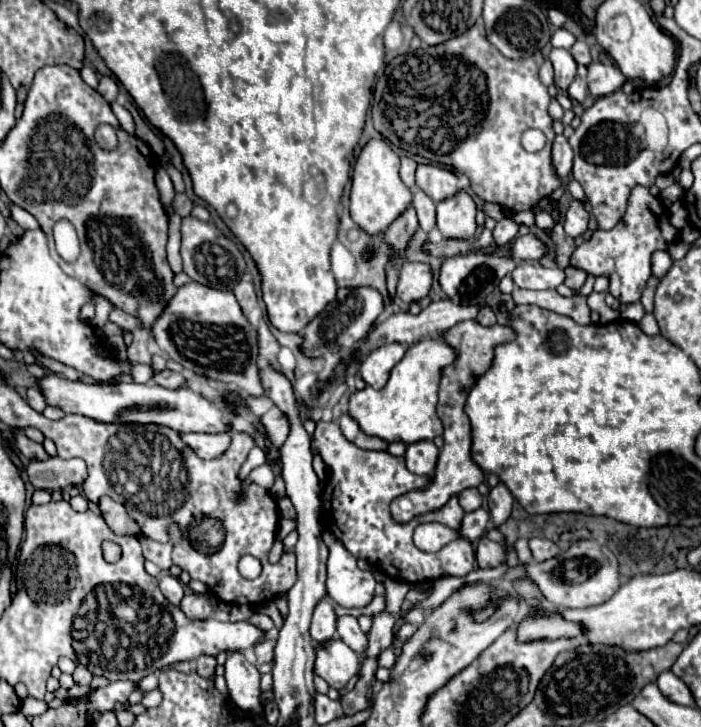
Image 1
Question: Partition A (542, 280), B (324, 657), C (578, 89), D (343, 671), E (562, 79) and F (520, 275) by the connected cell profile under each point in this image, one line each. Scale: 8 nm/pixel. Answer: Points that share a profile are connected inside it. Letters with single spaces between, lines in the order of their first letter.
A F
B D
C
E

